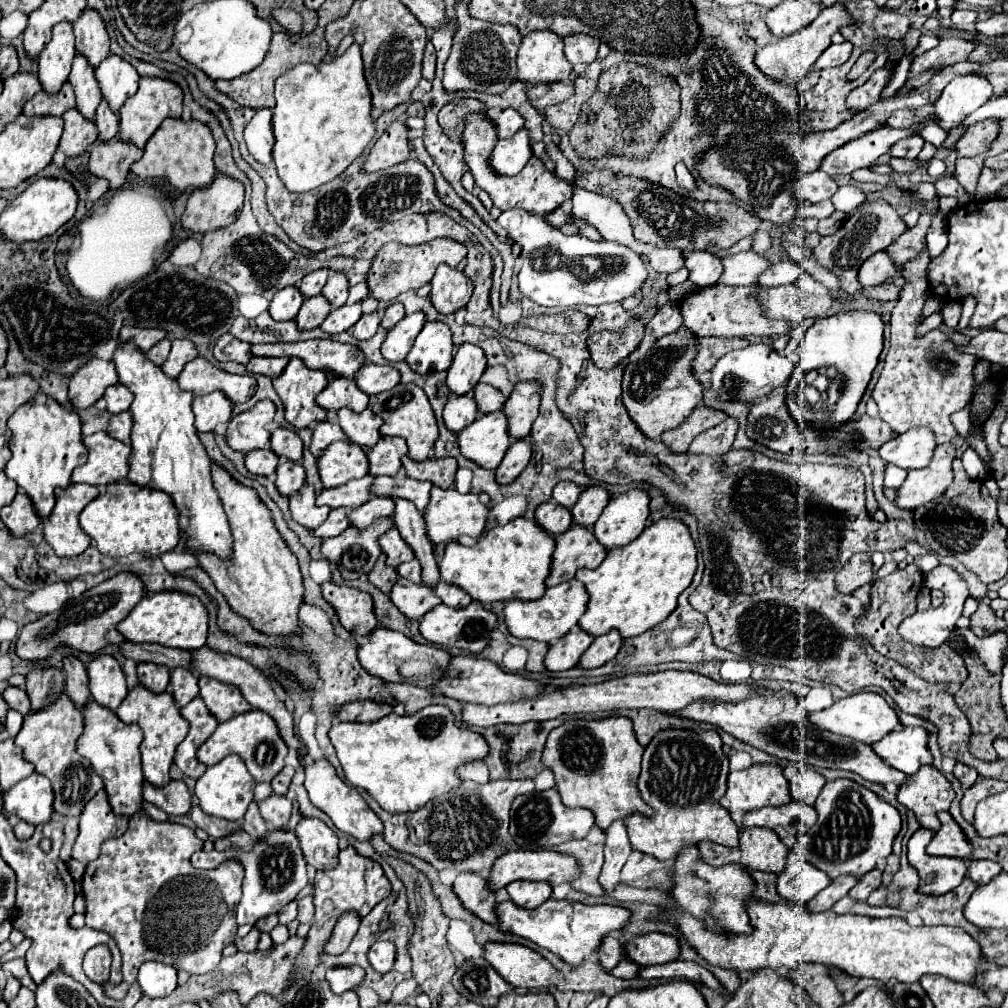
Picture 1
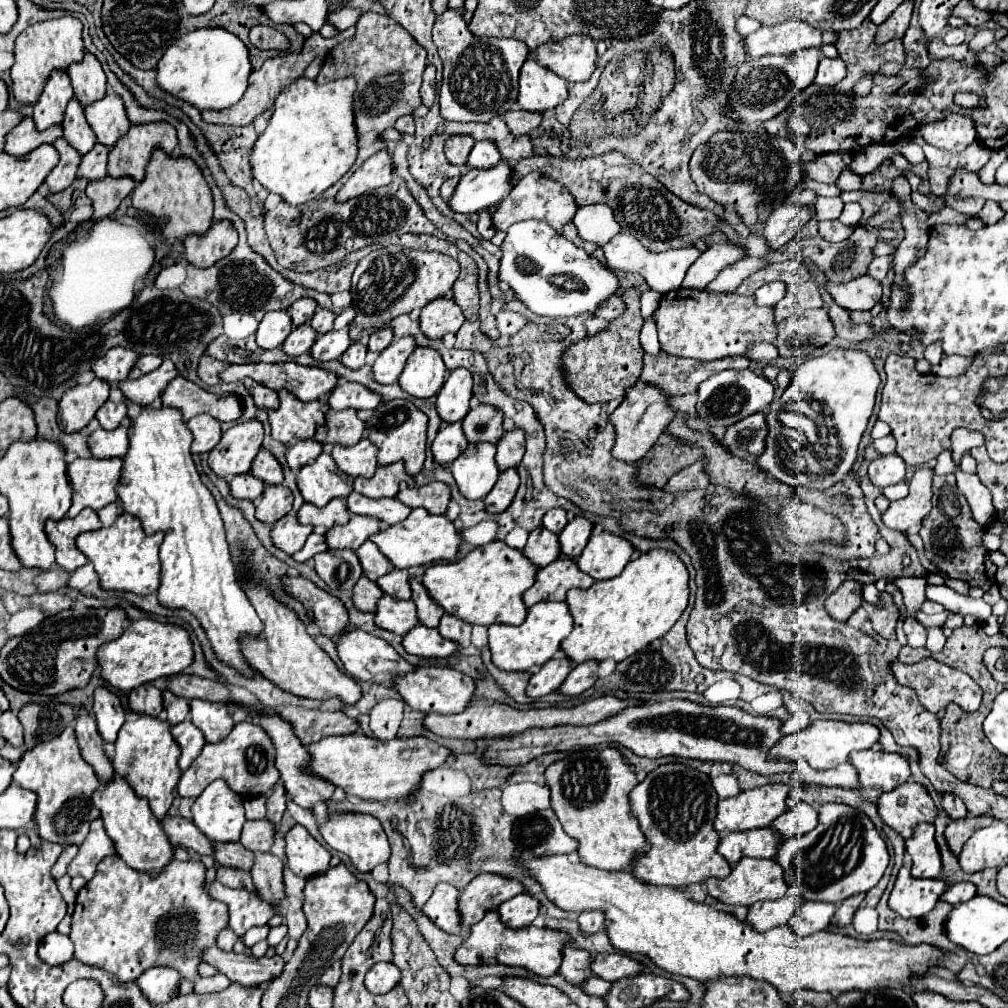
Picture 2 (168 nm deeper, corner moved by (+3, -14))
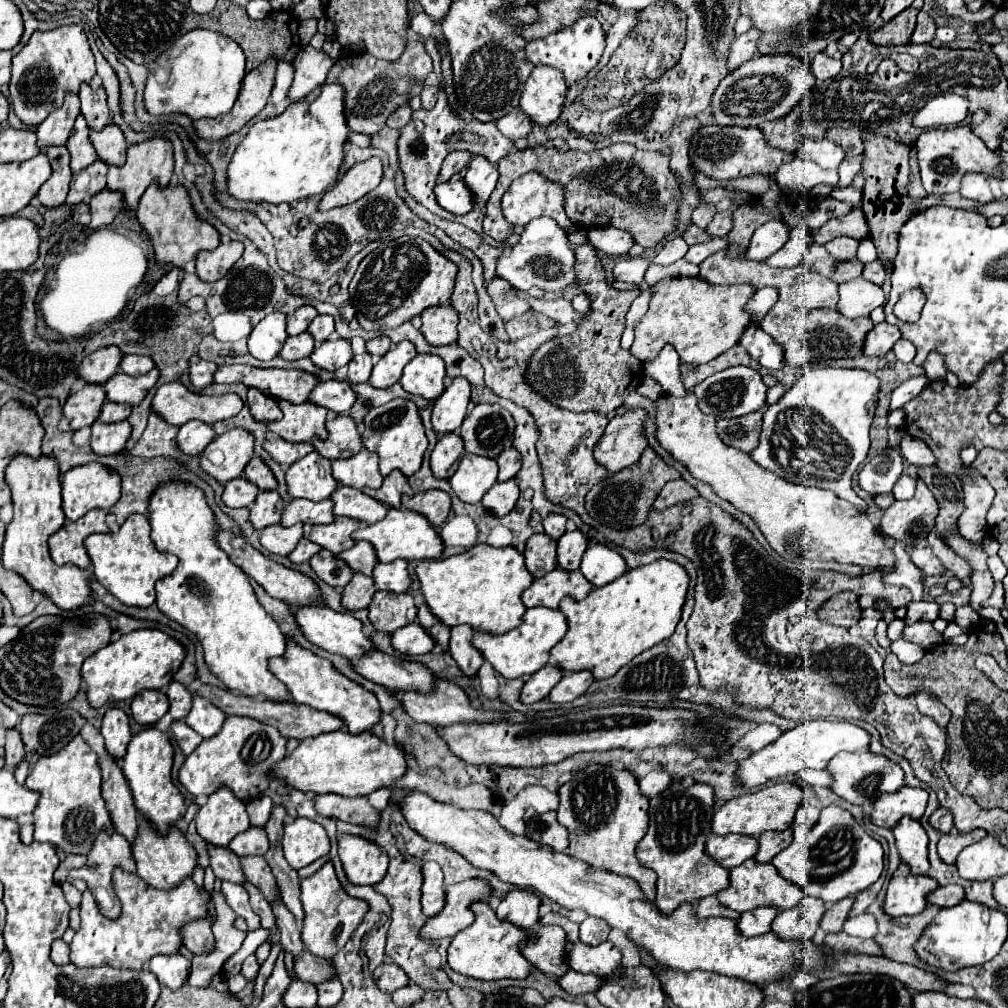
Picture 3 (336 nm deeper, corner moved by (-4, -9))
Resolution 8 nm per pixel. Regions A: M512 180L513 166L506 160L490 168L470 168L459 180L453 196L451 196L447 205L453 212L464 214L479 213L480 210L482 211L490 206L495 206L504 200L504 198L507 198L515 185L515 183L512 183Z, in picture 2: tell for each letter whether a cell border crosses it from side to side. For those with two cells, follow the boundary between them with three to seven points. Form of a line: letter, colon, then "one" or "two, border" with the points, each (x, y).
A: one

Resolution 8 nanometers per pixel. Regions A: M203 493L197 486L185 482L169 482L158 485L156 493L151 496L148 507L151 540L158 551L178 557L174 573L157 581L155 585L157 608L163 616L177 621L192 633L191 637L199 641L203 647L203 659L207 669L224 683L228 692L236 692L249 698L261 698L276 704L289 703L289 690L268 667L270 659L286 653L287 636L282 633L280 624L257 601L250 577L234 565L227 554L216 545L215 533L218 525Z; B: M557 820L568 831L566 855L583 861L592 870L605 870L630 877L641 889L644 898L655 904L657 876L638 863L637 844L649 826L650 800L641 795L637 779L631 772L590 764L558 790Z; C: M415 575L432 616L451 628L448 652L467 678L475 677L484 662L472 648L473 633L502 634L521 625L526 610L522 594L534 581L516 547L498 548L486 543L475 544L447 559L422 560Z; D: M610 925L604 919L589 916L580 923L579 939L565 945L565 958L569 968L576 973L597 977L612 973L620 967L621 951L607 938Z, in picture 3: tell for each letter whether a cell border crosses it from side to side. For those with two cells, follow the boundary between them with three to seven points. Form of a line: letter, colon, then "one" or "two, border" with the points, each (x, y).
A: one
B: one
C: two, border (451, 628), (456, 624), (464, 623), (474, 631)
D: two, border (577, 940), (589, 945), (597, 944), (604, 940), (607, 941)

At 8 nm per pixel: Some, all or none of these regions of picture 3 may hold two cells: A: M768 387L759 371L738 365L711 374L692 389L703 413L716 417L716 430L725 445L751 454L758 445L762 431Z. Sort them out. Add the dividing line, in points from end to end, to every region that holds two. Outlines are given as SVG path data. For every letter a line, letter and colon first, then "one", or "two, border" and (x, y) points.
A: two, border (764, 409), (754, 410), (741, 416), (716, 418)

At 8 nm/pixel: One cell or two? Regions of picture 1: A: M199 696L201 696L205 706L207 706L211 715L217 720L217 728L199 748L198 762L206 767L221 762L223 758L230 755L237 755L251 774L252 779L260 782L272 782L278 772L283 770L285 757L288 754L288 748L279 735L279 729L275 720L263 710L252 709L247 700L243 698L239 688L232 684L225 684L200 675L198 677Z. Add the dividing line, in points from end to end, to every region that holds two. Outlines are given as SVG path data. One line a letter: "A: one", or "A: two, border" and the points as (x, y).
A: two, border (251, 709), (243, 713), (237, 713), (218, 723)

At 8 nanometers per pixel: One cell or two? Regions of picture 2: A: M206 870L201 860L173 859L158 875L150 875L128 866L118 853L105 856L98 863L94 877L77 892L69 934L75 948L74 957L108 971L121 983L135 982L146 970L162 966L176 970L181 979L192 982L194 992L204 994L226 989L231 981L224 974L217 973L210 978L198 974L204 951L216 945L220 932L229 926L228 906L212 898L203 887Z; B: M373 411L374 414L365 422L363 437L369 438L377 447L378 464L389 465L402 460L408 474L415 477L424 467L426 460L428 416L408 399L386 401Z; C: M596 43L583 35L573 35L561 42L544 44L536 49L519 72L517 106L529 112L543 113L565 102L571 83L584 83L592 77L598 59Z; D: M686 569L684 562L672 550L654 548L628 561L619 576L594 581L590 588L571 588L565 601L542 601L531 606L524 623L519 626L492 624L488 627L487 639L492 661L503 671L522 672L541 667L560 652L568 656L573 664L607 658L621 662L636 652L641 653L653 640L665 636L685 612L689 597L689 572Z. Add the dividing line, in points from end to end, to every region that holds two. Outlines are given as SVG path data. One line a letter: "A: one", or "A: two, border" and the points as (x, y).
A: one
B: one
C: two, border (533, 55), (538, 62), (557, 73), (569, 84)
D: two, border (565, 600), (573, 618), (573, 627), (571, 632), (559, 644), (561, 651)

